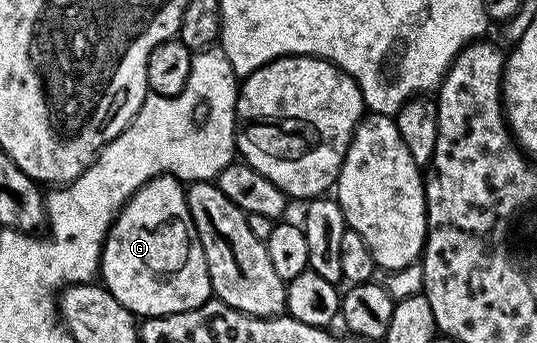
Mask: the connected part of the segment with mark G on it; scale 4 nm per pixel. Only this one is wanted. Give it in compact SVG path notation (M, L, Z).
M155 176L126 201L104 239L98 276L137 318L178 314L213 299L206 254L190 218L185 185L177 177Z

